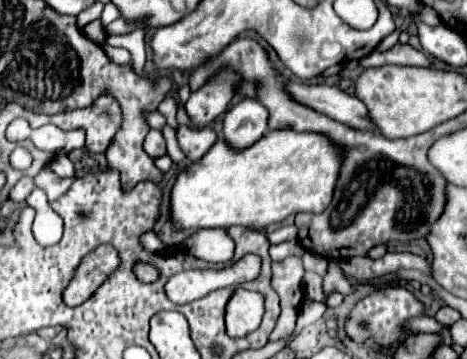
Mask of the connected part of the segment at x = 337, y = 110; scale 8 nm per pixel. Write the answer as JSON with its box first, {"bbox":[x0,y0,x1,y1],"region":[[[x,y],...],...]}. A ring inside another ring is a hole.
{"bbox":[286,81,376,131],"region":[[[288,81],[286,93],[300,105],[306,105],[348,127],[364,129],[364,131],[376,129],[374,123],[370,123],[368,119],[368,111],[364,103],[346,91],[340,91],[330,85],[306,85],[306,83]]]}

